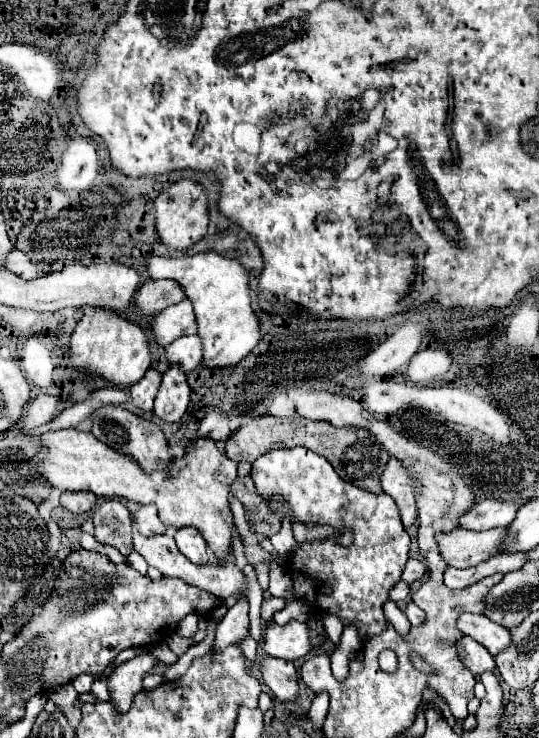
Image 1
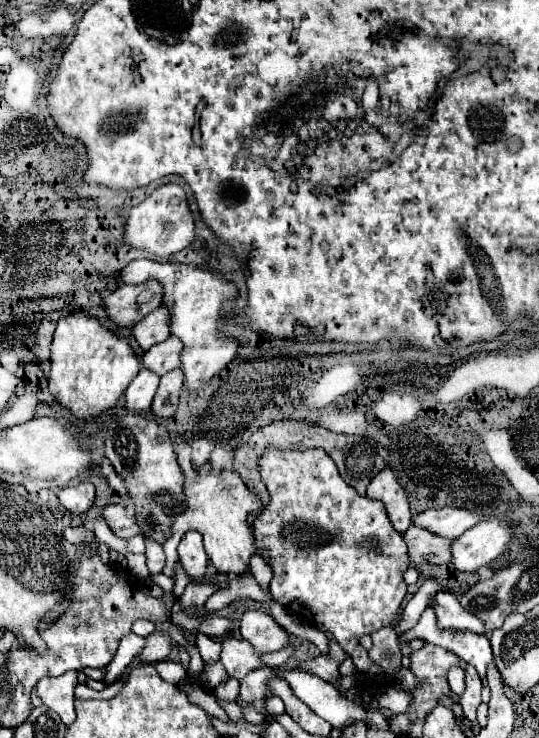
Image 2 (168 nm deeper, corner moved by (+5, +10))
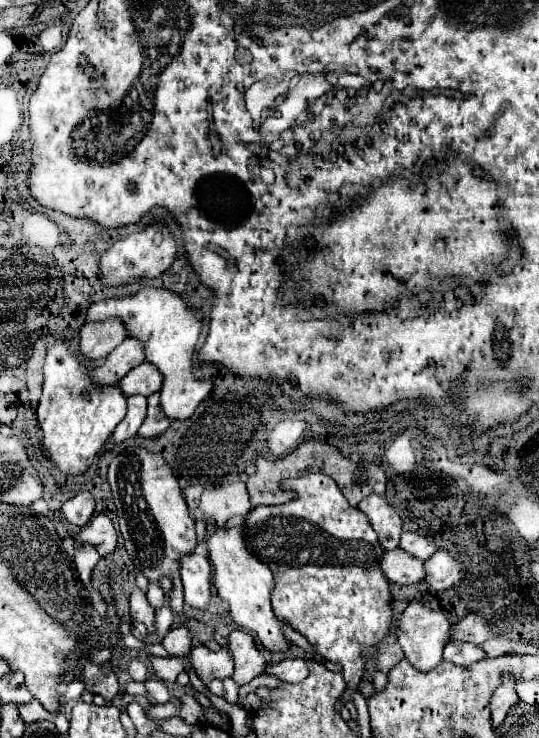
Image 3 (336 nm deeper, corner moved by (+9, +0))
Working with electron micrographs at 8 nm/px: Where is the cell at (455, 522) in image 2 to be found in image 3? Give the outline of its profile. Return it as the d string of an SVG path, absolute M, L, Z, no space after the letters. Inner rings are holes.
M403 532L399 548L405 550L407 554L419 558L419 560L427 560L437 550L437 544L435 544L433 536L427 538L427 536L421 536L417 532Z

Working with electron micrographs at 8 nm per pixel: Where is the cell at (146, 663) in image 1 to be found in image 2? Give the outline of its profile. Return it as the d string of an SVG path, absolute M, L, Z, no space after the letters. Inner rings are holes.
M153 632L151 636L147 636L147 644L145 644L145 648L141 650L141 654L137 658L141 658L141 662L155 664L155 662L165 660L169 650L171 650L169 636L161 634L161 632Z

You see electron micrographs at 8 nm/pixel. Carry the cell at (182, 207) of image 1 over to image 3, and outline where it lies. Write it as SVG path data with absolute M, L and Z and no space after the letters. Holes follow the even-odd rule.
M153 224L141 232L133 232L123 240L117 240L99 260L99 270L97 276L107 288L131 284L133 280L139 278L157 278L161 276L175 260L177 252L177 242L171 238L167 226L163 224Z

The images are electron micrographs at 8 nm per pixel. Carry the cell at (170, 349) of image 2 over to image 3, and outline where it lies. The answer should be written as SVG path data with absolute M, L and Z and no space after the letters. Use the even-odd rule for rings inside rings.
M143 362L141 366L133 368L125 378L119 380L119 390L127 398L133 394L151 396L159 388L161 388L161 376L157 374L157 370L153 370L153 366L149 366L149 362Z

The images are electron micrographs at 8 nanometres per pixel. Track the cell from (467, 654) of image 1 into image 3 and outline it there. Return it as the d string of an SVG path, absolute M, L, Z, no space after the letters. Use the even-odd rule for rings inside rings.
M449 642L447 644L447 660L453 664L469 666L483 658L485 658L485 652L475 644L465 644L465 642Z

